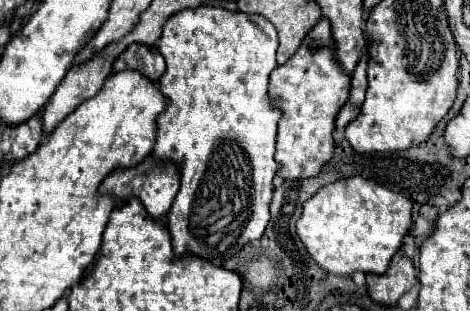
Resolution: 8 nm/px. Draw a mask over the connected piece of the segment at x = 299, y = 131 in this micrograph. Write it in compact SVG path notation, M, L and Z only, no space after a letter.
M322 18L322 20L314 26L314 30L310 30L310 34L304 38L304 42L302 42L302 44L300 44L300 48L296 50L294 58L290 58L286 64L282 64L282 66L274 68L274 72L270 74L270 100L274 102L274 108L278 108L278 110L282 112L282 118L280 118L280 122L278 122L278 148L276 148L276 162L278 162L280 166L278 166L278 174L276 174L276 176L280 176L280 178L284 178L284 180L312 178L314 174L318 174L318 172L320 172L320 168L322 168L326 162L330 162L330 158L334 156L334 138L332 138L334 122L336 122L336 116L338 116L340 106L342 106L342 104L346 104L348 94L350 94L350 76L348 76L348 74L344 74L344 72L342 72L342 68L338 66L338 62L334 60L334 38L332 38L332 34L330 34L330 22L328 22L326 18Z

